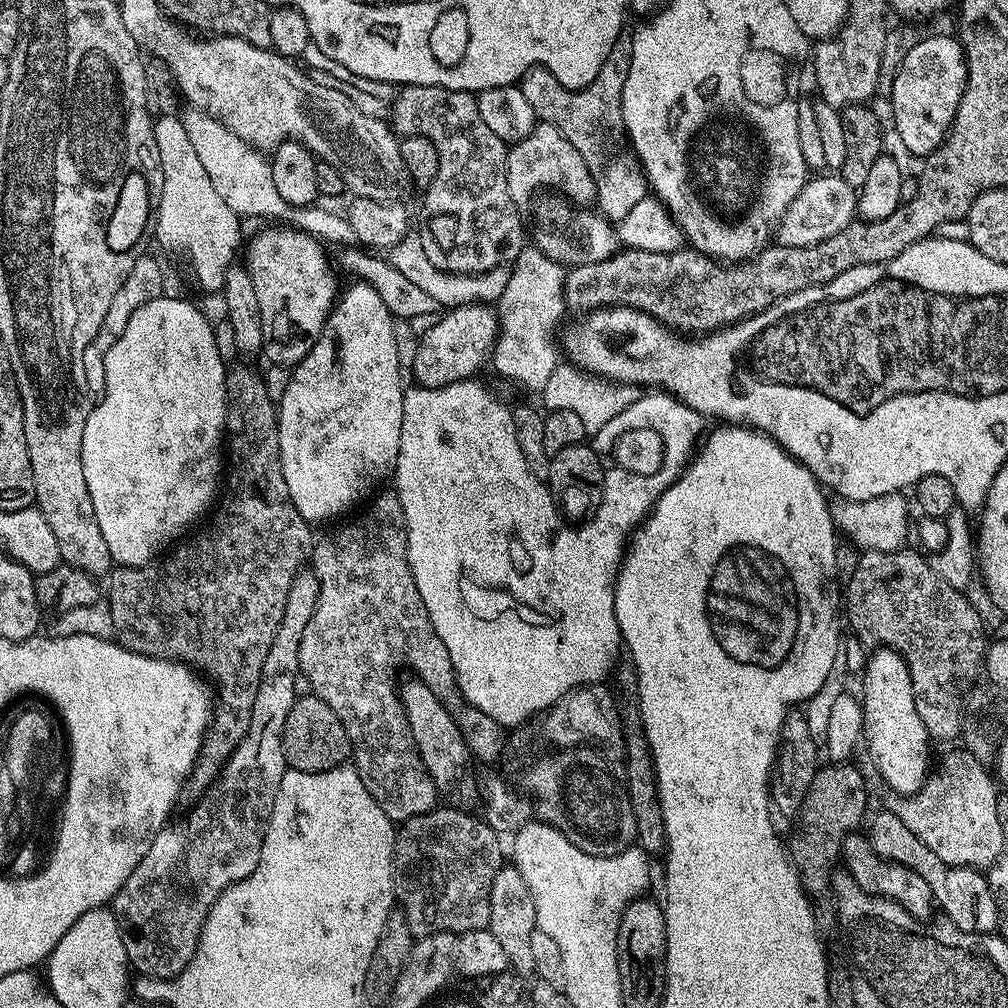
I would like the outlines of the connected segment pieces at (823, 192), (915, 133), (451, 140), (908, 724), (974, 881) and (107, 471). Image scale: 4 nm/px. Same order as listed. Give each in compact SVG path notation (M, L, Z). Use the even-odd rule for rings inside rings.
M840 174L813 175L804 186L798 198L784 215L778 225L779 243L786 246L814 246L818 242L826 242L826 238L834 238L838 230L846 230L853 220L857 219L857 189L850 186Z
M925 35L914 46L893 78L892 124L896 127L896 136L908 152L919 158L927 158L940 145L952 129L954 114L962 94L966 90L968 64L964 60L964 51L955 35Z
M409 84L401 87L391 101L390 124L401 137L421 136L422 138L430 138L430 142L434 142L434 146L438 150L438 174L434 174L434 182L430 182L430 186L423 193L424 208L429 212L428 228L419 229L418 232L422 246L430 257L430 262L440 272L451 272L454 276L477 276L480 272L489 272L495 268L511 265L526 247L526 241L524 241L524 224L520 221L521 209L513 206L512 195L508 192L506 166L508 165L509 145L505 144L502 138L498 138L498 134L494 134L494 130L490 130L490 126L486 126L486 122L482 120L482 114L478 112L476 96L471 92L452 92L449 88L439 88L438 86L414 86Z
M883 646L875 649L876 653L862 668L865 684L863 739L866 749L877 764L883 783L892 787L893 793L911 796L919 792L930 775L928 768L928 744L930 737L918 710L914 710L912 683L908 677L908 663L904 657Z
M881 810L872 820L870 831L872 848L883 860L901 864L914 870L922 878L926 878L926 886L930 886L933 901L945 912L947 923L953 924L963 932L997 931L996 924L1001 923L1000 909L996 907L996 899L988 885L987 875L974 868L951 868L938 854L934 854L916 837L893 812Z
M165 294L154 302L146 302L146 306L134 310L134 318L130 318L126 330L122 330L118 342L114 342L114 346L106 350L106 390L88 413L86 430L82 430L82 474L86 474L86 490L90 490L90 502L94 502L98 530L102 530L102 539L106 542L106 550L110 550L113 565L137 568L143 564L151 564L165 549L175 545L189 531L187 528L208 507L211 509L217 499L218 489L222 484L222 449L226 444L228 399L224 385L226 362L218 354L218 346L212 333L213 327L213 321L211 319L208 321L190 301L179 300L176 296Z

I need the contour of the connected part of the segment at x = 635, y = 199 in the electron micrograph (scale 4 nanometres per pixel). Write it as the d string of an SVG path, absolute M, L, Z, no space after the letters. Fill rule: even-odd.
M616 47L610 58L606 58L598 78L578 92L568 91L548 73L548 69L539 66L531 68L522 78L526 102L534 106L537 117L543 123L555 125L578 150L578 154L582 154L596 183L595 203L612 222L626 218L630 210L634 210L634 206L645 200L650 192L644 170L629 145L622 118L622 90L631 57L631 47Z

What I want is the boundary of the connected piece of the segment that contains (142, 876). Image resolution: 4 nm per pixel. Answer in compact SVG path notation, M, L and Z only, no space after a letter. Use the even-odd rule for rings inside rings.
M301 570L290 586L278 634L274 634L274 642L270 642L270 654L266 654L266 662L262 662L262 678L258 682L258 694L254 698L250 726L240 740L240 745L225 762L215 784L193 803L196 805L189 810L188 817L160 829L160 833L152 840L150 850L146 850L142 862L134 866L126 882L122 882L110 901L118 930L122 934L122 946L126 946L128 963L135 971L136 968L140 971L141 977L173 980L175 976L182 974L182 970L186 970L186 966L194 958L204 923L214 902L229 886L242 882L242 878L250 878L250 874L254 874L254 866L258 866L262 842L264 835L268 833L268 823L274 810L274 798L278 798L278 786L282 786L286 771L284 723L297 697L294 690L298 675L296 655L300 649L302 630L306 630L306 622L310 622L314 614L319 593L320 583L316 573Z

